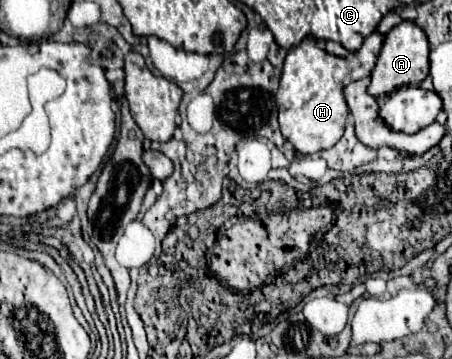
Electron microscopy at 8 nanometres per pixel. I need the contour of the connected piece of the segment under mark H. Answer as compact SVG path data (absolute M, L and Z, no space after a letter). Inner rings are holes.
M372 32L360 50L346 58L328 54L312 36L306 36L296 48L292 48L284 60L282 78L276 94L278 100L278 122L282 136L300 152L314 154L332 148L344 134L348 120L348 104L344 98L344 86L370 76L384 36Z

